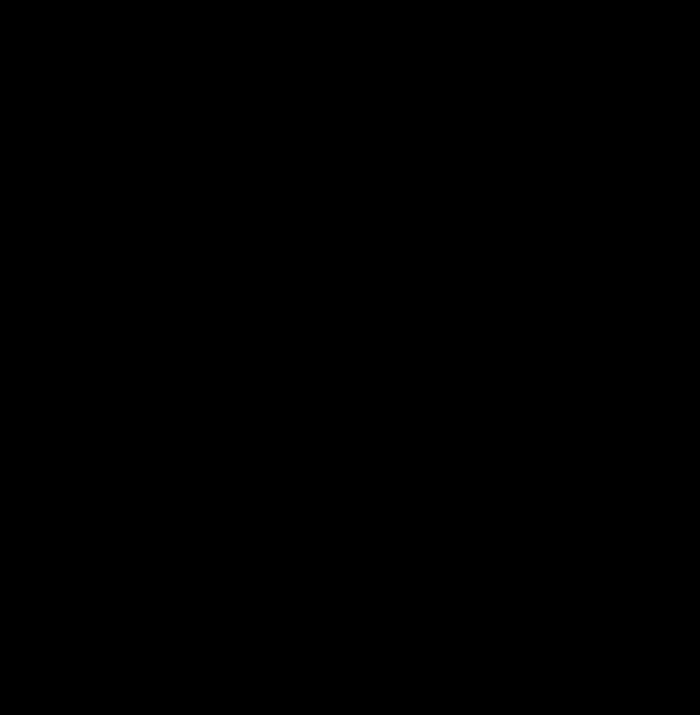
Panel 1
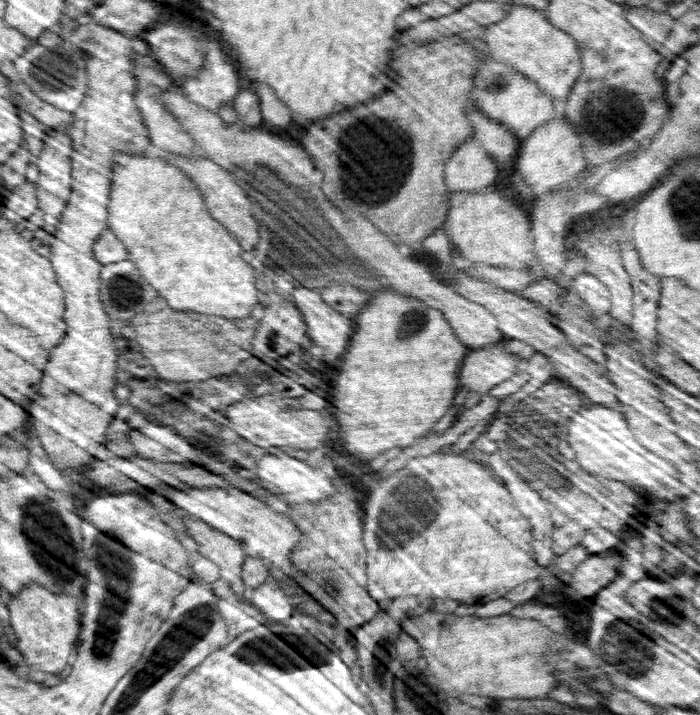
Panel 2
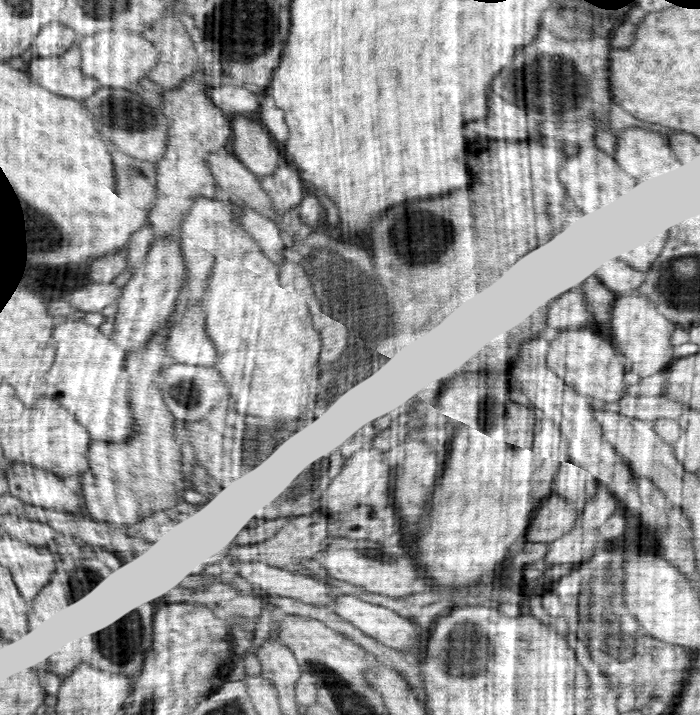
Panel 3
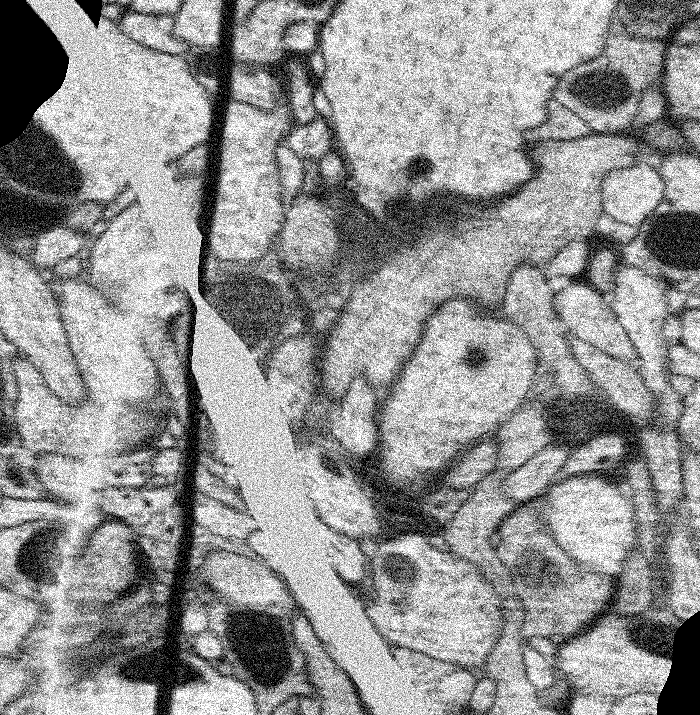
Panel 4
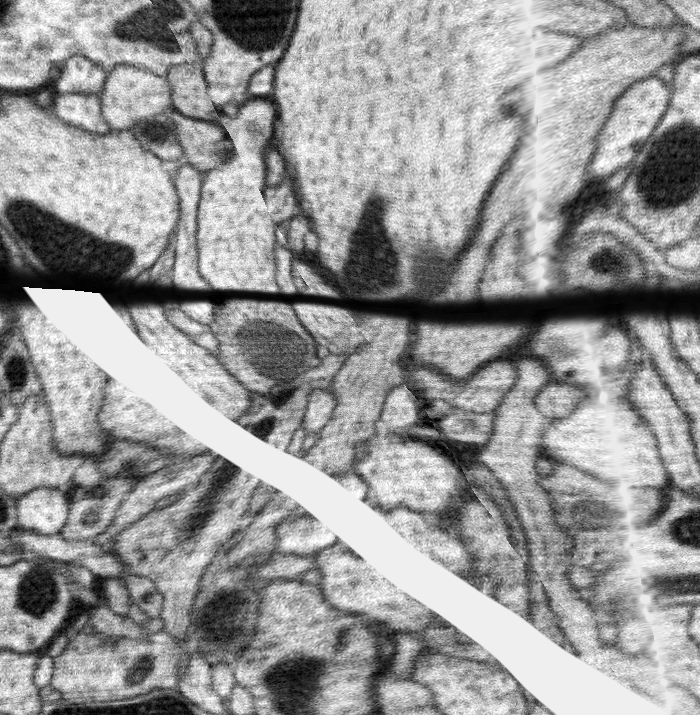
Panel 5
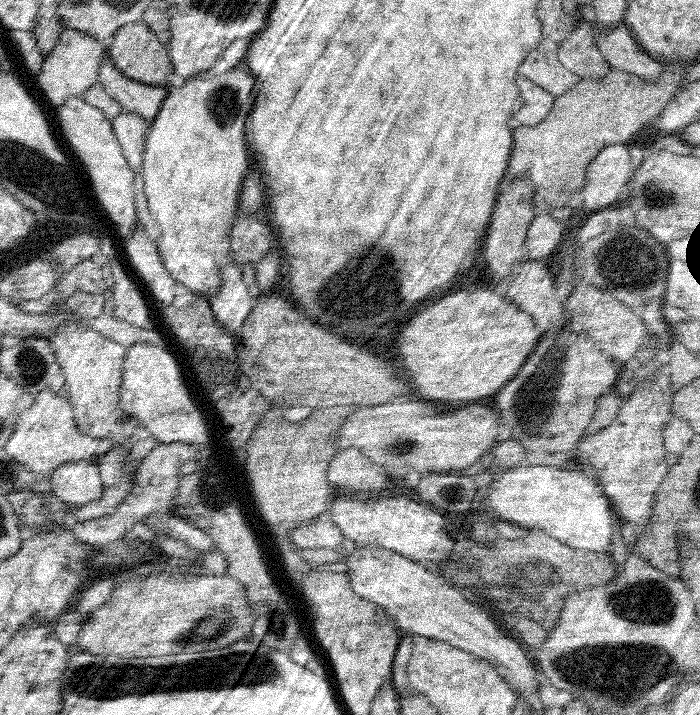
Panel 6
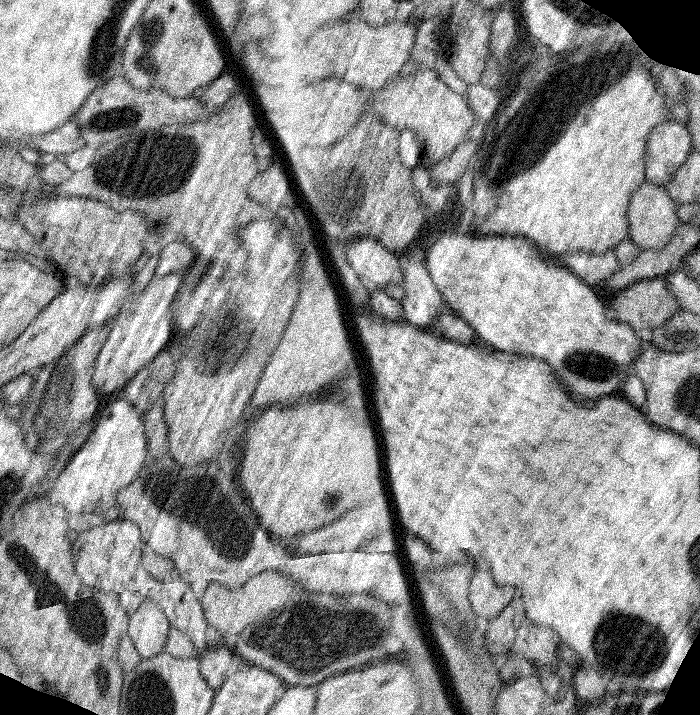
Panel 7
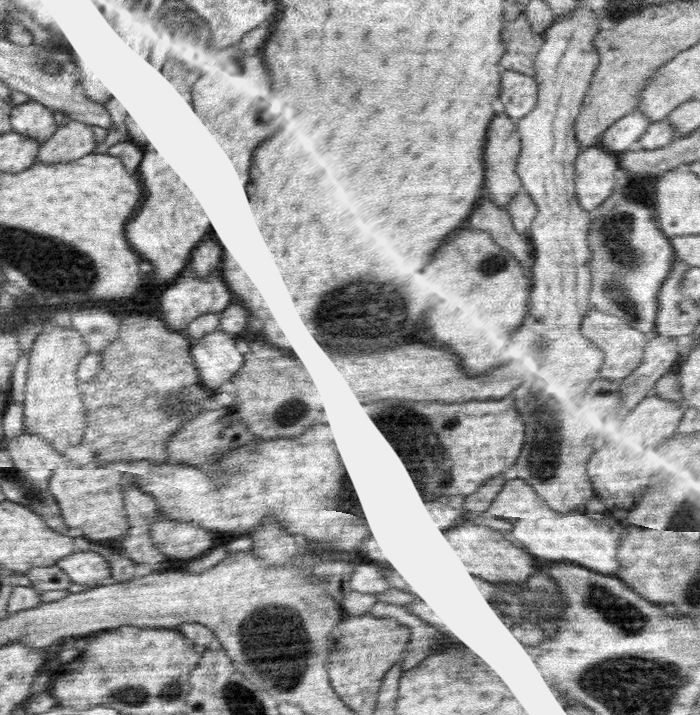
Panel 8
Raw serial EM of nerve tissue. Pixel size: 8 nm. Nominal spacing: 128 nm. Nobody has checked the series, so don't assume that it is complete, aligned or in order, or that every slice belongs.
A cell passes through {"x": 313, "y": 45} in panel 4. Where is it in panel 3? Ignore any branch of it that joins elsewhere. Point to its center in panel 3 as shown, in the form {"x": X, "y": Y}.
{"x": 232, "y": 101}

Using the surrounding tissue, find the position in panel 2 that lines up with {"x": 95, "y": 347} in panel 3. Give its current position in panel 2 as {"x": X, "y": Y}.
{"x": 31, "y": 270}

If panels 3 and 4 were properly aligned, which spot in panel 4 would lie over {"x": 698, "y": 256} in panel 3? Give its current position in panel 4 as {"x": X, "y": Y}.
{"x": 693, "y": 216}

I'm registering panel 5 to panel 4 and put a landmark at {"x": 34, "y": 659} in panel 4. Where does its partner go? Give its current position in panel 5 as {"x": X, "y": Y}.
{"x": 49, "y": 704}

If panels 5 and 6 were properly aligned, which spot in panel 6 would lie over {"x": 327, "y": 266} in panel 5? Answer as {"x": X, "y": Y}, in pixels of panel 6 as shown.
{"x": 307, "y": 279}

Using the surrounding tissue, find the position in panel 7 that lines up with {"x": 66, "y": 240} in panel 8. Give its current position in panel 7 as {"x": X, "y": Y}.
{"x": 527, "y": 169}

